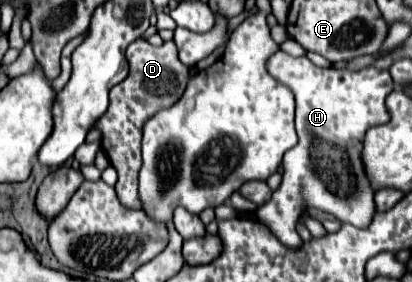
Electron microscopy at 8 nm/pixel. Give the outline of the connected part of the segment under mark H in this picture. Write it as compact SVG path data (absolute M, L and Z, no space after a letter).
M284 51L268 59L268 69L274 79L290 87L296 99L296 133L298 145L284 155L282 185L272 193L272 199L258 209L260 223L266 223L286 247L302 243L290 229L296 227L302 207L318 207L334 213L342 223L366 229L374 217L374 191L366 179L360 159L362 139L374 125L386 123L386 97L394 89L388 71L364 67L356 73L336 67L320 69L308 57L292 57Z

